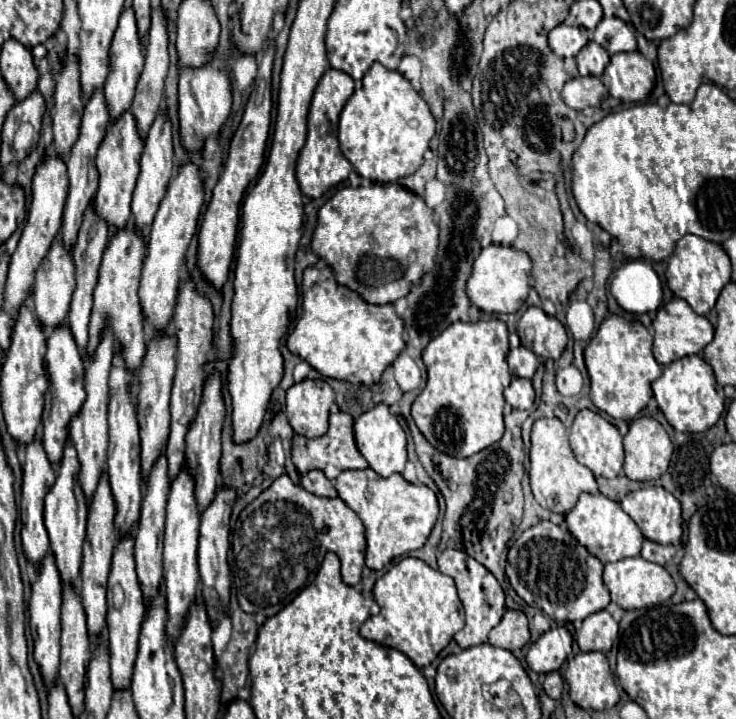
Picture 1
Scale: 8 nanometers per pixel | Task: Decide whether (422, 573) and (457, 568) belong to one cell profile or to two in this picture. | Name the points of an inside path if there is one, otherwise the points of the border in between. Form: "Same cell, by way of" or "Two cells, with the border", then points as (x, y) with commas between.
Two cells, with the border (437, 569), (442, 574), (446, 574), (446, 576), (454, 579), (458, 596), (465, 610), (465, 626), (459, 632), (456, 632), (453, 639)

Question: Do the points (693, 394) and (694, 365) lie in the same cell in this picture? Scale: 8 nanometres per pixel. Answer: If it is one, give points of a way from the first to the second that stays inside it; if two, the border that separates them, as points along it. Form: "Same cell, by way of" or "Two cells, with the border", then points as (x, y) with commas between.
Same cell, by way of (687, 380)

